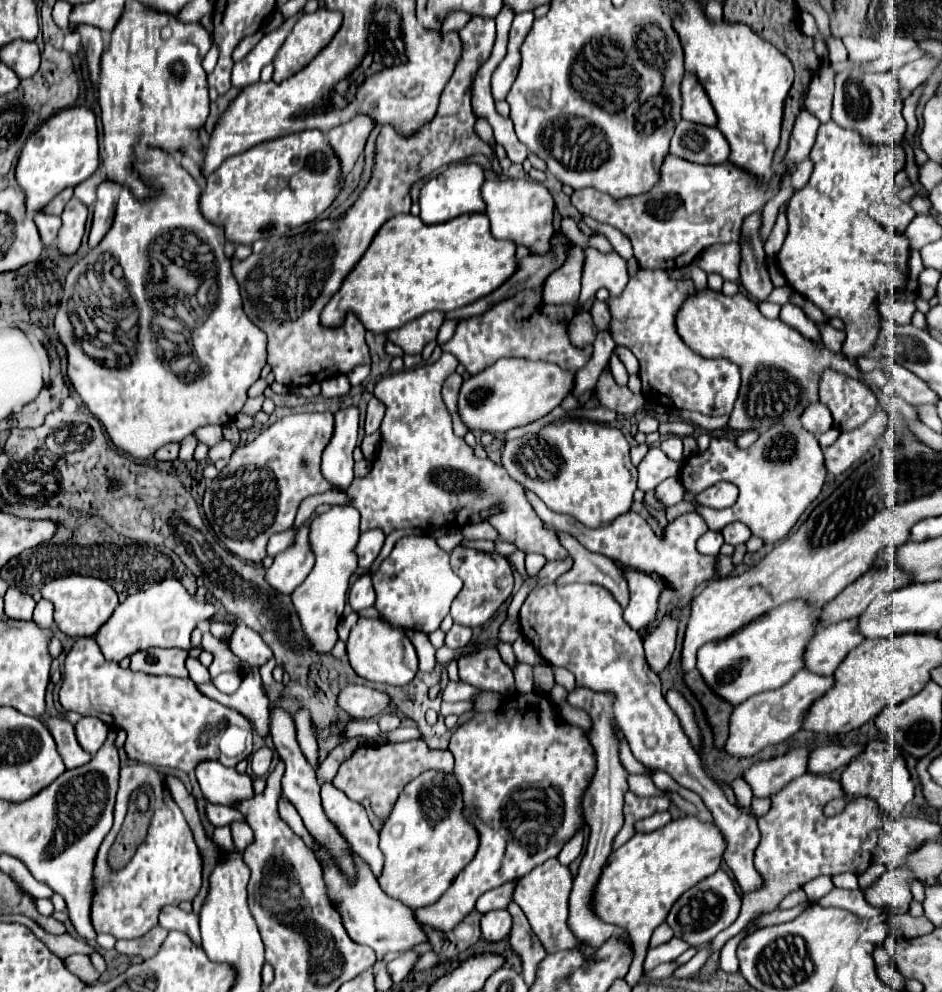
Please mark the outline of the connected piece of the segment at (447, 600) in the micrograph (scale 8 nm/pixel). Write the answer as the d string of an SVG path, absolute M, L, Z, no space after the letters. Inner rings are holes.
M405 536L395 544L377 572L373 572L373 586L377 592L375 608L387 624L429 634L437 630L441 620L449 614L451 602L459 594L463 582L453 574L449 554L441 550L431 536Z

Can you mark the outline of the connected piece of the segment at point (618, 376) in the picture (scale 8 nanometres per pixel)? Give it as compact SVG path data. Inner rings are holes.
M615 351L612 352L610 359L610 368L612 376L619 384L620 386L625 386L628 383L629 374L625 370L625 367L623 366L622 362L617 358L617 355L615 354Z

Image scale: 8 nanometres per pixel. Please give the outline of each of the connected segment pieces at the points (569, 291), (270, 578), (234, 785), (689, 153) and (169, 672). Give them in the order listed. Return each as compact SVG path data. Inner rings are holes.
M577 242L571 246L569 262L561 266L561 270L553 272L544 283L542 299L544 304L578 303L581 291L581 277L583 268L583 250Z
M303 524L297 530L297 540L293 540L293 548L275 556L273 566L267 570L265 580L277 592L291 594L311 572L313 568L313 548L309 548L309 526Z
M203 760L195 768L195 776L205 798L213 804L233 806L253 796L253 784L247 774L239 774L235 768L225 768L213 760Z
M681 120L671 138L671 154L695 164L723 164L729 146L719 128Z
M149 648L131 656L129 668L133 672L145 672L153 676L173 676L173 678L187 678L185 668L187 652L181 648Z

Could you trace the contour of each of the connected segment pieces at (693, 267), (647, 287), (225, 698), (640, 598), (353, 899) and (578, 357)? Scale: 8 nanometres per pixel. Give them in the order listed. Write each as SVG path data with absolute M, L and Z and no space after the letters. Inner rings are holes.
M691 263L690 267L690 277L693 280L695 286L699 290L704 290L708 288L707 279L708 275L702 269L700 269L697 264Z
M639 268L639 272L629 280L627 288L619 296L609 298L609 312L611 312L611 322L609 322L609 332L615 340L615 344L627 346L639 360L641 370L639 378L643 382L643 394L649 402L661 404L661 406L673 406L681 410L695 410L705 416L723 416L731 414L733 404L737 400L737 392L741 386L741 372L737 370L737 364L731 360L705 360L697 356L681 338L677 336L675 330L675 314L679 306L685 302L685 298L693 292L693 282L687 280L671 280L665 270L645 270Z
M252 667L245 680L241 682L239 690L235 694L223 694L219 692L211 682L207 684L197 684L199 692L207 698L217 700L223 706L229 706L237 712L241 712L253 726L255 730L265 736L267 734L267 722L269 722L269 700L261 692L262 680L258 667Z
M629 570L625 574L631 590L631 600L629 600L629 606L625 608L625 620L631 628L643 630L645 626L657 620L659 596L663 586L643 572Z
M319 844L319 852L315 852L315 856L317 856L317 860L323 866L327 894L329 894L333 906L337 908L337 912L341 914L341 920L343 920L343 926L345 926L347 934L357 944L365 944L365 946L373 944L371 948L375 950L377 956L374 964L376 972L385 967L383 962L385 952L405 952L405 950L411 950L417 944L429 942L429 938L423 932L421 924L417 924L413 910L409 906L405 906L403 902L387 896L381 890L377 878L369 870L369 866L359 856L355 856L355 860L357 860L357 864L355 864L357 866L357 882L355 882L355 886L349 884L347 876L341 874L339 866L333 862L333 858L327 854L327 850L321 844ZM379 944L391 944L391 946L379 946Z
M541 288L519 292L517 296L503 300L501 304L495 304L485 314L463 320L457 326L455 336L449 342L445 342L441 350L455 354L457 360L465 364L471 376L505 356L545 360L565 370L581 370L585 362L589 362L593 352L593 348L575 348L567 338L567 328L563 324L553 324L547 316L541 314Z

